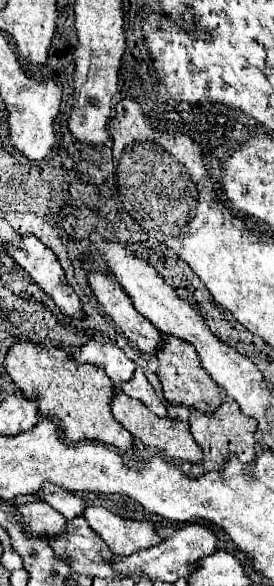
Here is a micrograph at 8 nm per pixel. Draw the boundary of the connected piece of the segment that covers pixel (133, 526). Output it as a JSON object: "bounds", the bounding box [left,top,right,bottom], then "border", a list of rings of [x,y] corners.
{"bounds":[83,506,161,556],"border":[[[89,506],[83,516],[117,556],[129,556],[131,552],[151,548],[161,538],[153,522],[123,518],[105,506]]]}

